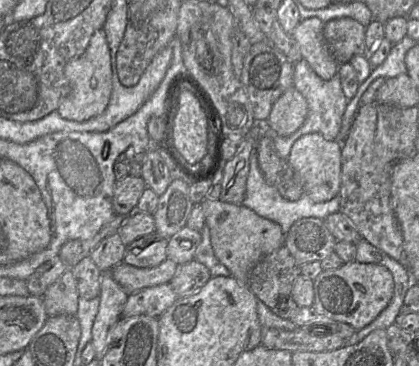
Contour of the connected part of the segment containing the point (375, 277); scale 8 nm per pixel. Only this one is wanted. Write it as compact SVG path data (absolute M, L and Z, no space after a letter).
M352 261L335 270L322 270L313 280L315 310L334 322L362 330L389 305L394 295L394 279L384 266Z

